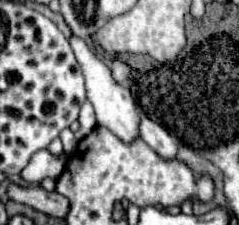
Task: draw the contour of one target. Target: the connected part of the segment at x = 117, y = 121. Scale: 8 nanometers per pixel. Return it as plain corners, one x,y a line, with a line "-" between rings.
71,36
71,46
73,46
73,52
77,56
77,62
81,64
81,70
85,76
85,86
87,86
87,100
95,108
97,124
109,128
123,142
135,142
141,136
139,132
140,108
137,102
133,100
131,92
127,88
115,84
107,64
95,56
95,52
85,44
85,40

